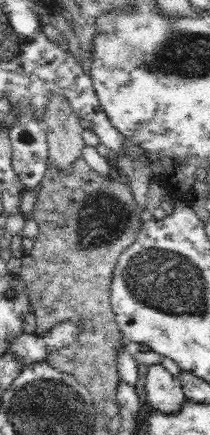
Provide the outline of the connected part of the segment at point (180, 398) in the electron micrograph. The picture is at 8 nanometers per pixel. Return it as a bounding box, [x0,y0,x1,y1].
[140,363,186,414]

